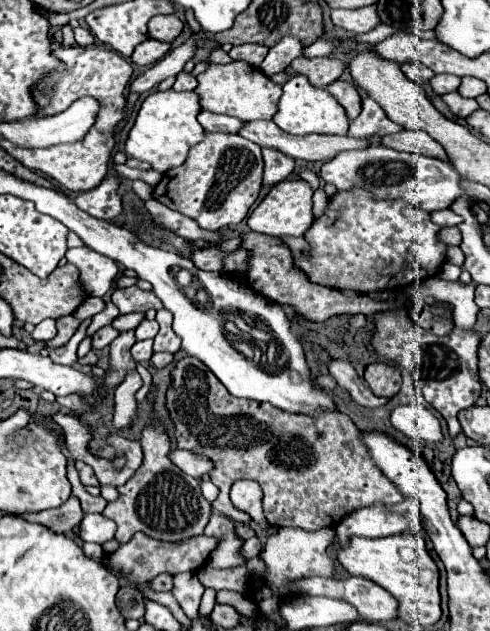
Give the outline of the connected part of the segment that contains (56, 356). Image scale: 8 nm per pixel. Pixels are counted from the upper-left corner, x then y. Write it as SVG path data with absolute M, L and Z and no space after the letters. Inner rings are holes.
M92 317L85 319L80 324L76 334L68 340L68 344L64 344L64 346L60 346L60 348L48 348L48 346L40 346L40 348L46 348L46 350L50 352L52 362L56 362L56 364L62 364L62 366L72 366L72 364L76 364L76 360L78 360L76 348L78 348L80 342L82 342L82 338L86 336L86 328L90 325L91 321Z

